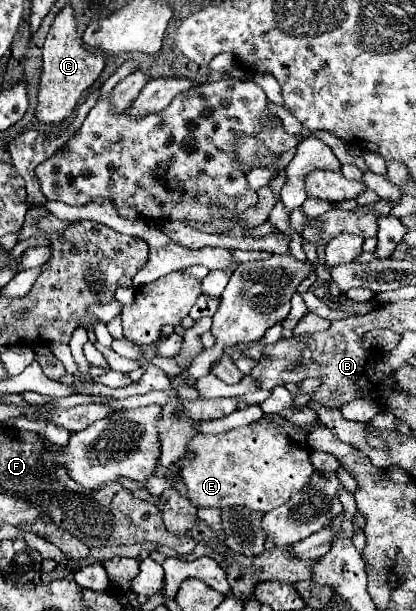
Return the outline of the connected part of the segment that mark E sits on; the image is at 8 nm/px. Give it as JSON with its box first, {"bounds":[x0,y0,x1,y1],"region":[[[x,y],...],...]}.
{"bounds":[181,424,315,512],"region":[[[249,424],[241,426],[223,434],[195,434],[195,438],[189,442],[187,452],[193,452],[193,460],[181,466],[181,478],[187,486],[189,502],[195,508],[225,508],[225,506],[245,506],[255,512],[271,512],[273,508],[285,504],[293,494],[301,492],[307,482],[311,480],[311,472],[315,468],[311,466],[311,450],[303,444],[293,442],[285,434],[281,434],[271,424]]]}

